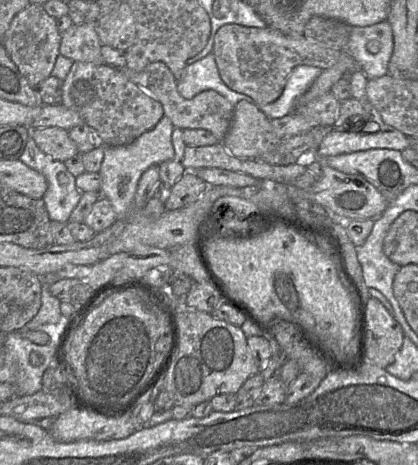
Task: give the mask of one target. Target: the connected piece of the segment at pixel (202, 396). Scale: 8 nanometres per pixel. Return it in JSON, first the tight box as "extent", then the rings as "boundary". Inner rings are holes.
{"extent":[164,305,260,407],"boundary":[[[183,305],[176,316],[179,348],[164,377],[164,389],[174,395],[175,405],[195,407],[219,394],[236,394],[249,377],[260,372],[241,327]]]}

